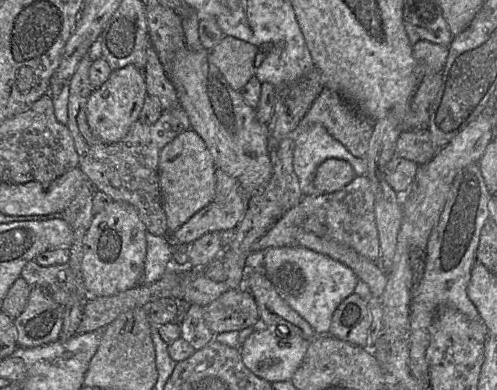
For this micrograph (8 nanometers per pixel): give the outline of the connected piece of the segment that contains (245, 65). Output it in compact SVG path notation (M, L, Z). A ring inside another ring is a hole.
M224 36L209 52L213 64L232 89L239 91L254 76L257 46Z

